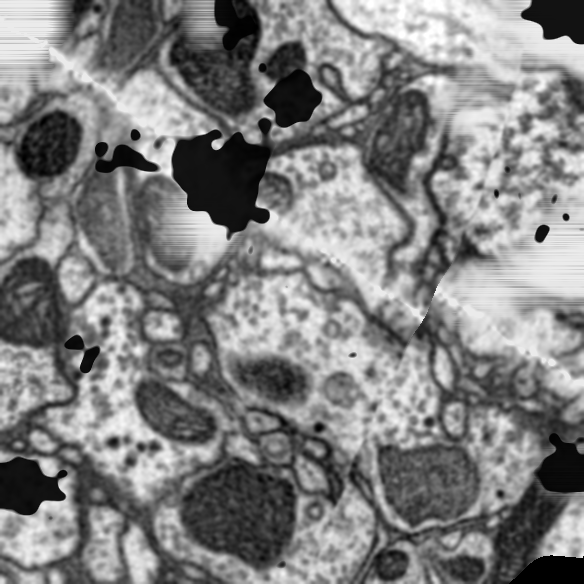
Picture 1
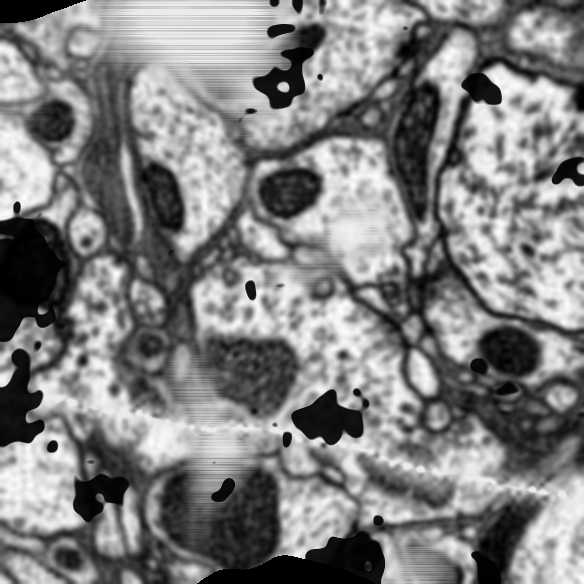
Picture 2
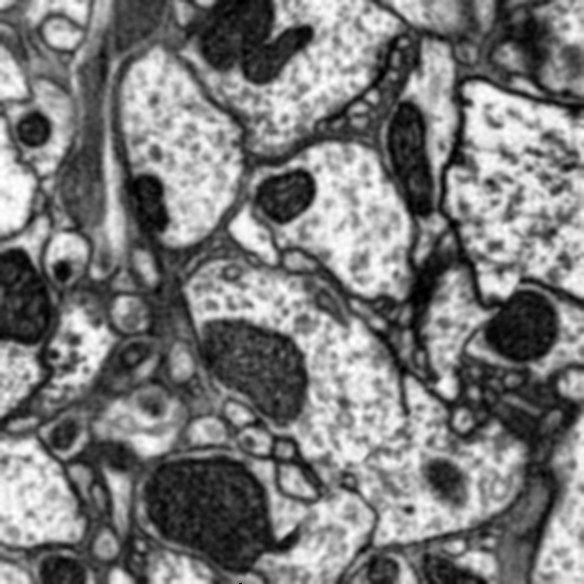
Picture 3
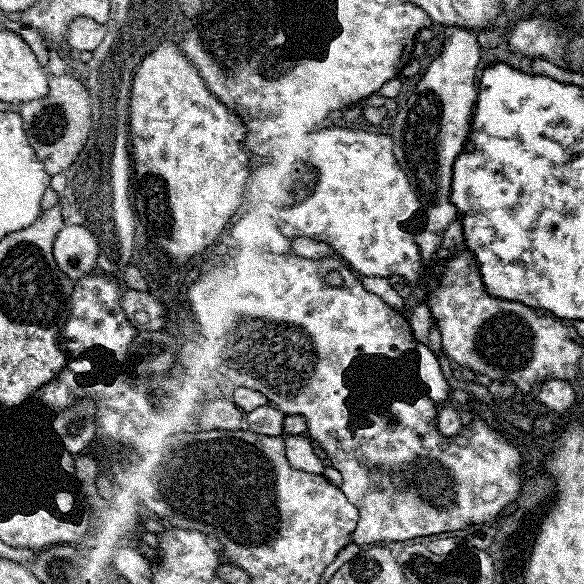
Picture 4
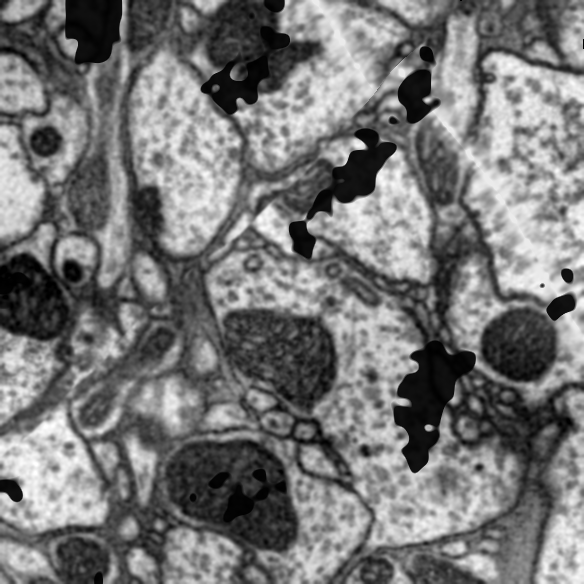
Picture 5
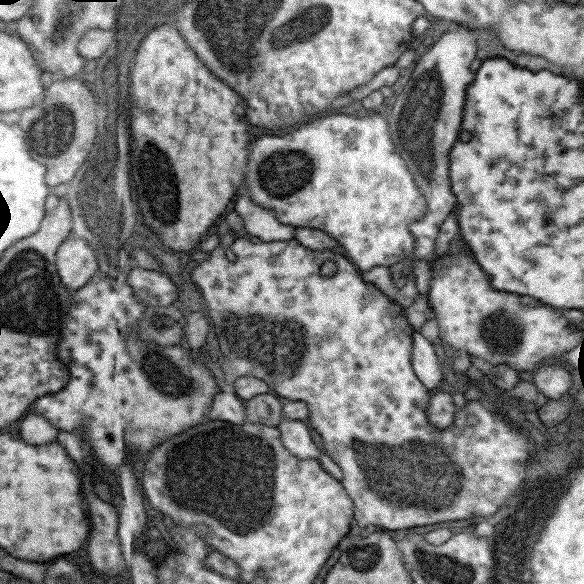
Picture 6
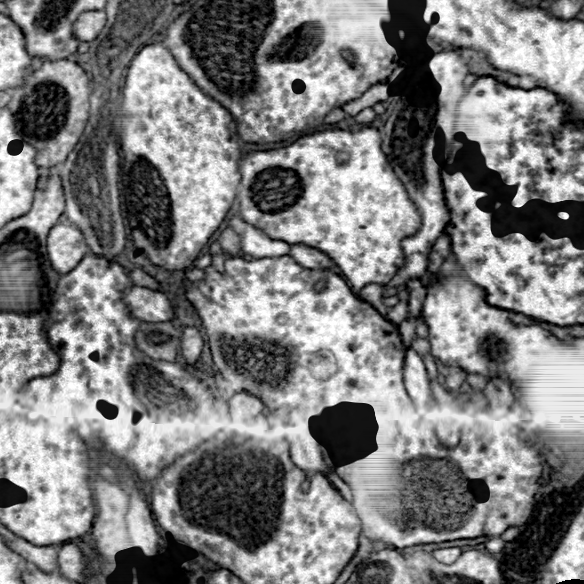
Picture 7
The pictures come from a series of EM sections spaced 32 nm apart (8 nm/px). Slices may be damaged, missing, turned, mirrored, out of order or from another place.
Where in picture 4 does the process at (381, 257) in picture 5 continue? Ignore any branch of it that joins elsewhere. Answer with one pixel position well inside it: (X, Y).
(344, 187)

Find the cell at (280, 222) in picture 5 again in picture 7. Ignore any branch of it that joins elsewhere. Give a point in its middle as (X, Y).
(254, 241)

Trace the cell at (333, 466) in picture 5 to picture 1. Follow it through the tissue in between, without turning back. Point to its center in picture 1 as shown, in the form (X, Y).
(312, 477)

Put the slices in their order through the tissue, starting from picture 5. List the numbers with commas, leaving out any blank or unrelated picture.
5, 3, 4, 2, 6, 7, 1

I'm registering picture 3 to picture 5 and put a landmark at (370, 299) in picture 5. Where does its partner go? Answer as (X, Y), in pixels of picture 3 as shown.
(341, 321)

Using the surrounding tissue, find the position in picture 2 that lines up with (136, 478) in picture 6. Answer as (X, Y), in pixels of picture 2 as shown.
(137, 505)

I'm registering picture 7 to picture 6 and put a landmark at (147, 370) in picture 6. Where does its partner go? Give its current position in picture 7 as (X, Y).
(139, 388)

